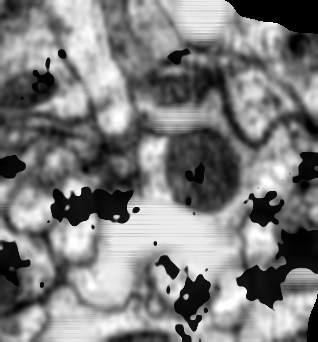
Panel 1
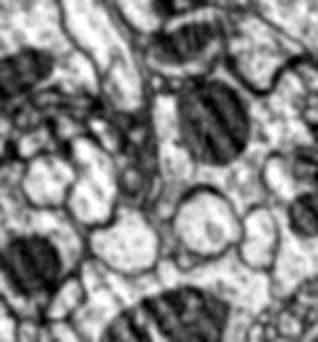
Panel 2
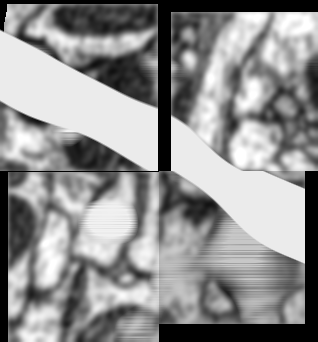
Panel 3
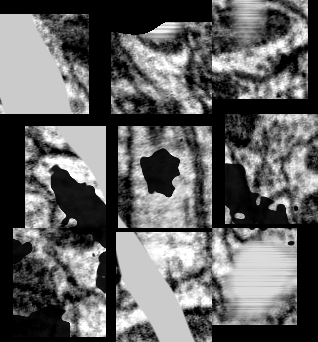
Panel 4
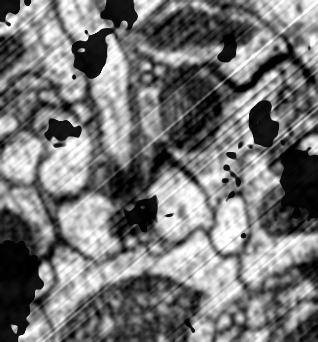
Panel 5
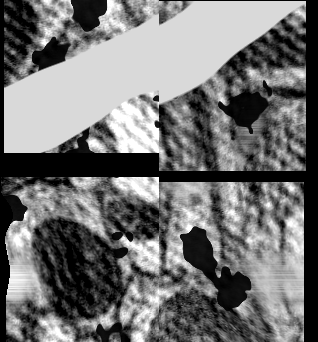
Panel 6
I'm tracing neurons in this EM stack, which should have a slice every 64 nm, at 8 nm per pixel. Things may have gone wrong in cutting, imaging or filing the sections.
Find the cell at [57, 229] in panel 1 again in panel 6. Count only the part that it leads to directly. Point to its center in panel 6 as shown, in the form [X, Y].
[135, 126]

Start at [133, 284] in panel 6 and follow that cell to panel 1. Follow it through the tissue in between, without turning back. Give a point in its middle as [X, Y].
[31, 321]

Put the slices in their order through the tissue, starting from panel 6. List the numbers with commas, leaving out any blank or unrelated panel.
6, 4, 3, 5, 2, 1

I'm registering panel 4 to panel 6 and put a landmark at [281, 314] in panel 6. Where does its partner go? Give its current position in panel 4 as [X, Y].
[226, 267]

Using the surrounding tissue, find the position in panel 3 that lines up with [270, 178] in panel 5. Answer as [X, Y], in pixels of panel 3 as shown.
[23, 192]

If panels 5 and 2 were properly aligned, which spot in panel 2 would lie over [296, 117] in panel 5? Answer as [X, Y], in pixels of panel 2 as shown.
[317, 119]

